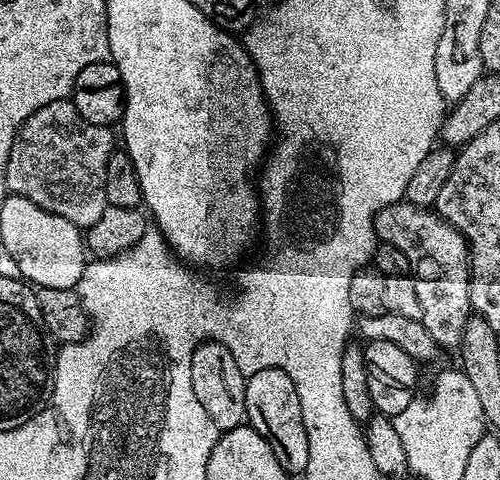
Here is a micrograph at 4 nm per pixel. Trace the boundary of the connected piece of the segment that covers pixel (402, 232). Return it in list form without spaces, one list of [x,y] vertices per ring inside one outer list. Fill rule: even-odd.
[[[405,200],[394,201],[374,217],[374,236],[378,242],[392,244],[408,256],[416,297],[420,299],[422,323],[428,328],[428,336],[432,336],[443,351],[457,351],[462,345],[466,320],[472,312],[470,248],[466,245],[466,237],[439,218],[433,209],[413,206]]]

